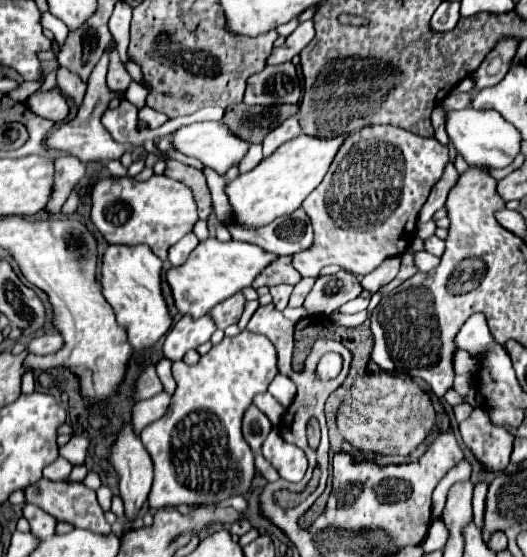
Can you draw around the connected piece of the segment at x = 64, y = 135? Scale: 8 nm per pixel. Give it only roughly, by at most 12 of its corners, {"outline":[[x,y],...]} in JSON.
{"outline":[[108,55],[88,77],[76,119],[48,135],[48,147],[82,163],[118,161],[132,144],[115,142],[100,119],[116,95]]}

